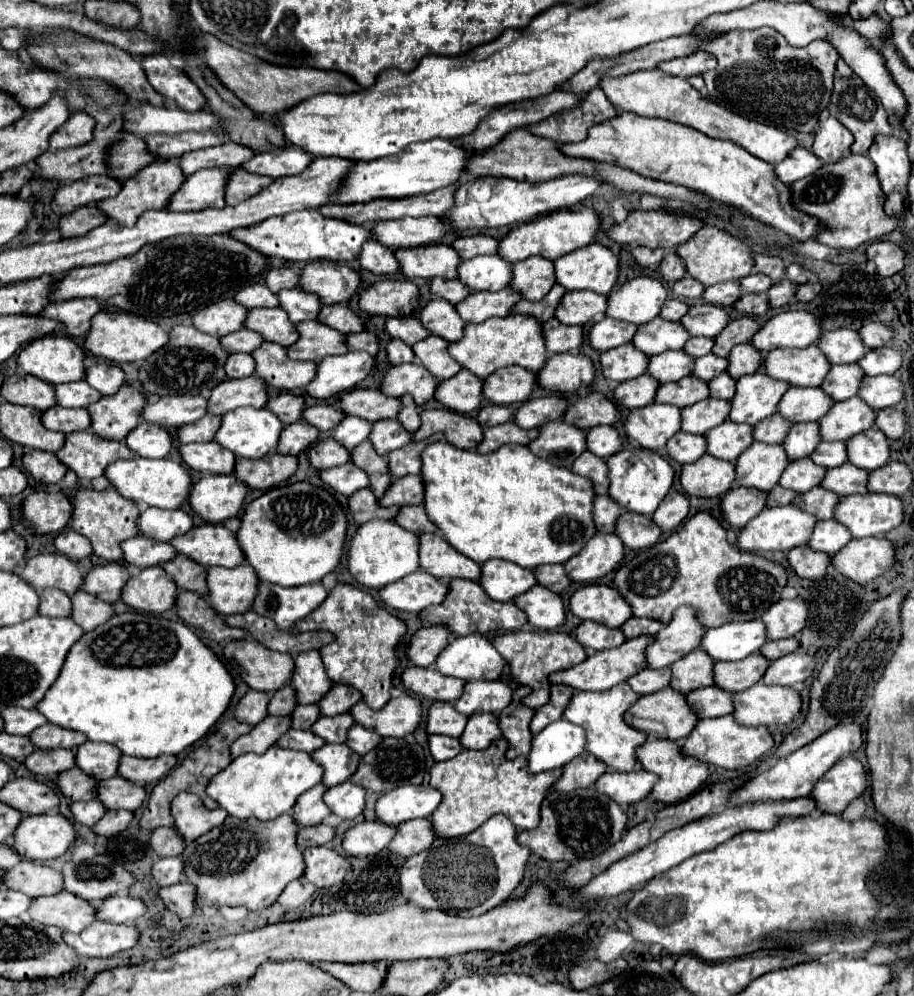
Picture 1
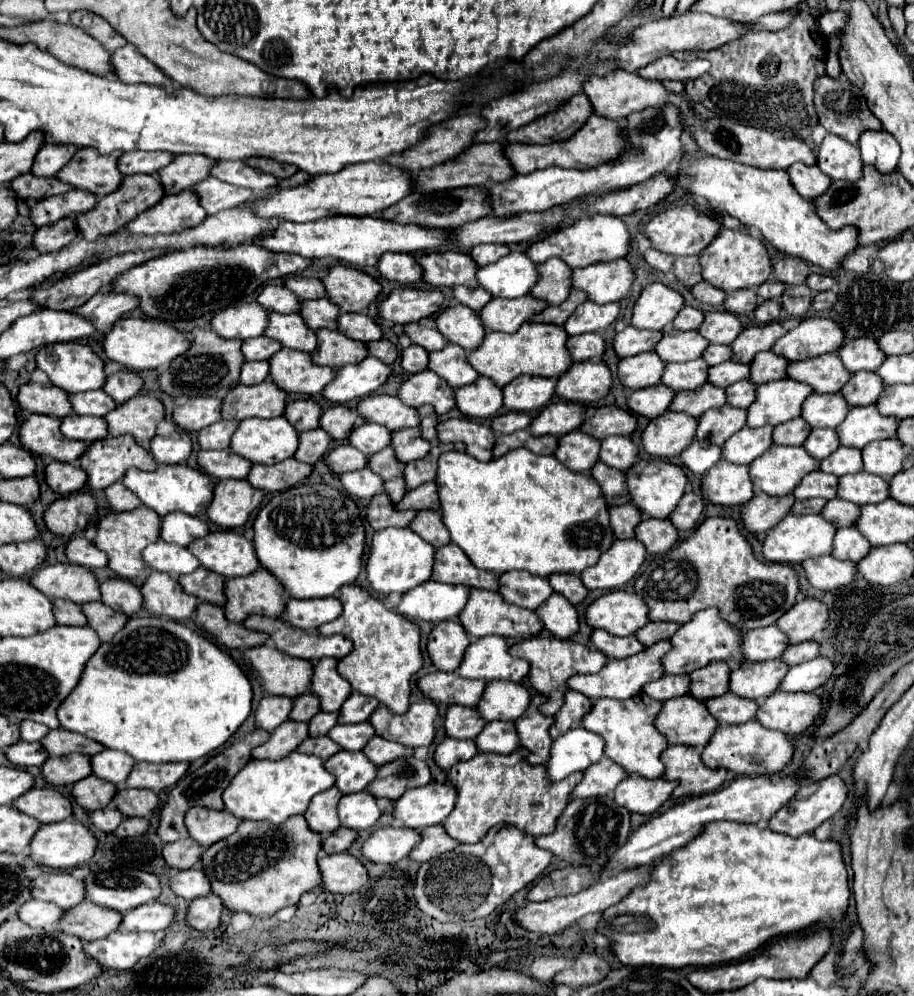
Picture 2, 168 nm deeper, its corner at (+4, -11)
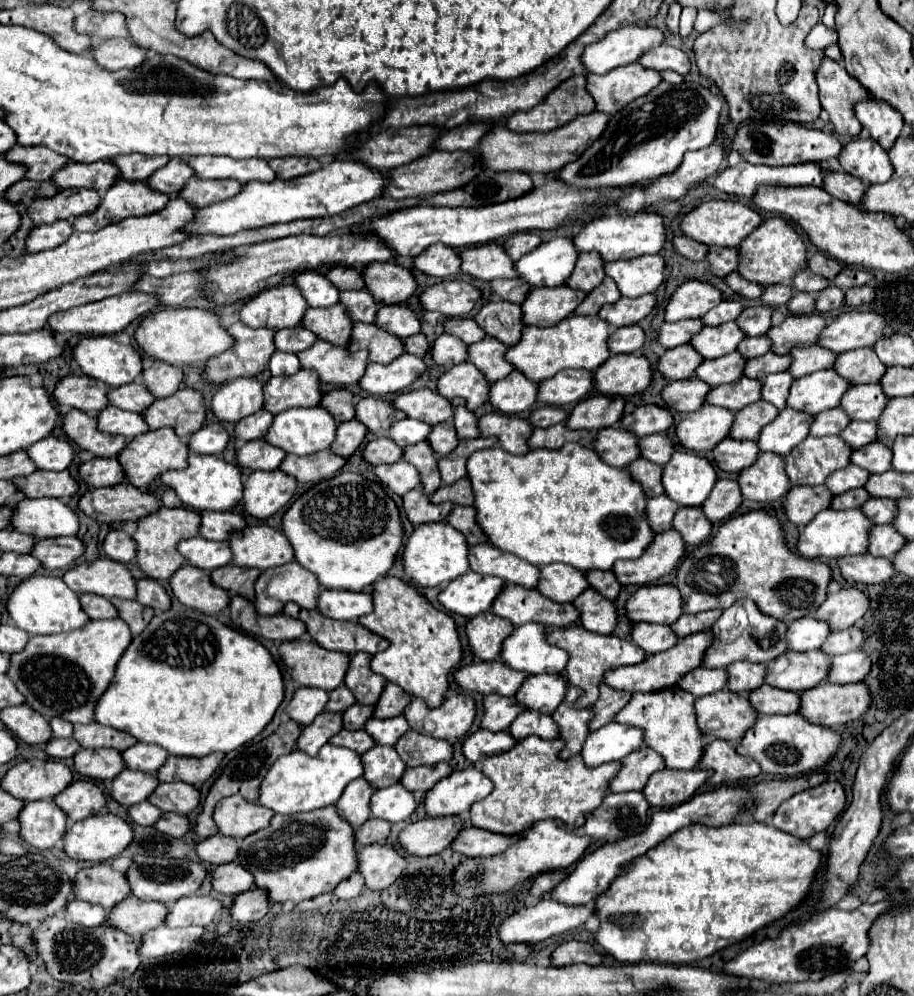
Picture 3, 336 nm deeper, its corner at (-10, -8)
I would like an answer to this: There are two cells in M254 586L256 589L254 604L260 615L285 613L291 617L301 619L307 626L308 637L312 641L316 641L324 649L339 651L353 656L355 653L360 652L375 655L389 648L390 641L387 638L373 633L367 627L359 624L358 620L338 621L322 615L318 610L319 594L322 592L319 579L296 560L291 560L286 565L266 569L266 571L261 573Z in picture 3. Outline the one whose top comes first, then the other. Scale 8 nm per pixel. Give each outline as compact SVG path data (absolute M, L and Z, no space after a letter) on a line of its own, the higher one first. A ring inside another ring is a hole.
M291 560L286 565L266 569L254 586L256 589L254 604L260 615L282 613L286 603L290 602L298 603L305 609L318 609L319 594L322 592L319 579L296 560Z
M286 603L285 613L301 619L307 626L307 635L324 649L347 653L367 652L370 655L389 648L390 641L355 621L338 621L322 615L318 609L305 609L298 603Z

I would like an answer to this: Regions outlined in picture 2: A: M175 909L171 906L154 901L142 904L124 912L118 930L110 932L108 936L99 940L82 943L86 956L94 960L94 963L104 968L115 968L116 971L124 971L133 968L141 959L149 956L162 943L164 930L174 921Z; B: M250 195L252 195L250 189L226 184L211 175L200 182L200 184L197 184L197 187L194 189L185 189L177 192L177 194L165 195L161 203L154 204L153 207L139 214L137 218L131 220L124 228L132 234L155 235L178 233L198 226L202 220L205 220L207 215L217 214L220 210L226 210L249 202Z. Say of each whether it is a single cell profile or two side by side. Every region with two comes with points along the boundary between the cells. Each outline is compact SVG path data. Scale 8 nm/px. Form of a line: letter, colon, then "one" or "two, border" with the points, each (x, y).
A: two, border (118, 929), (130, 932), (143, 930), (163, 931)
B: two, border (193, 189), (198, 193), (199, 203), (207, 214)

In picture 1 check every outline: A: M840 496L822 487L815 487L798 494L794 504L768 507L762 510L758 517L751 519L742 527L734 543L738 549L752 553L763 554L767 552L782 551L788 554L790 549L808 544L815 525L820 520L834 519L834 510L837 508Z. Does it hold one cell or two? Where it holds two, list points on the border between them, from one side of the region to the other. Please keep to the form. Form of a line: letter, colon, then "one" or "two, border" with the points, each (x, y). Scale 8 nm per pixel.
A: two, border (793, 504), (807, 510), (820, 519)

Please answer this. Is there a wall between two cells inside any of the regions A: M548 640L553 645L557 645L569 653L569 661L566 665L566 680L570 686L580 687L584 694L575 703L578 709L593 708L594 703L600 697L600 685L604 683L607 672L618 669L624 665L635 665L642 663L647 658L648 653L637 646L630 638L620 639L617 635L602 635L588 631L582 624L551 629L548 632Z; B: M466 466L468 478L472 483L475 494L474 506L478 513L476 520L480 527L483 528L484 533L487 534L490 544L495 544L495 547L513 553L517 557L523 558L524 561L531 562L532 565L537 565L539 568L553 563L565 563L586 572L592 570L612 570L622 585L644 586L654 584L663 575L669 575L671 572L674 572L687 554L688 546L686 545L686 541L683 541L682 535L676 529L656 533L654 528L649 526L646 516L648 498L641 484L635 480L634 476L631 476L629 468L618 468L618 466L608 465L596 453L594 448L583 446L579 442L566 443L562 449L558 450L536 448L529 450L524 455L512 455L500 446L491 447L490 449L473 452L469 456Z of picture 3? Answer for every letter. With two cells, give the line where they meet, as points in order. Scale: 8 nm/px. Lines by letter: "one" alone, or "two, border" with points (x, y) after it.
A: one
B: two, border (656, 533), (652, 542), (640, 556), (633, 559), (620, 559), (612, 566), (612, 569)

